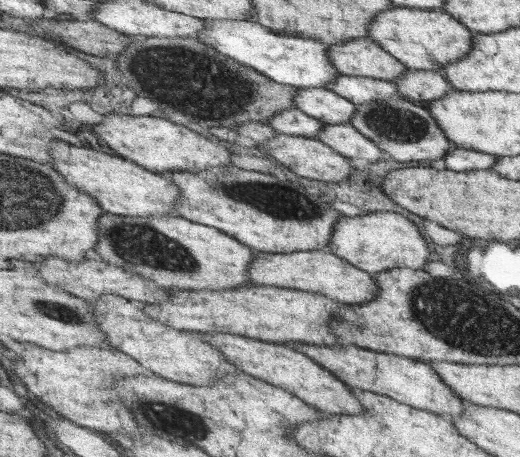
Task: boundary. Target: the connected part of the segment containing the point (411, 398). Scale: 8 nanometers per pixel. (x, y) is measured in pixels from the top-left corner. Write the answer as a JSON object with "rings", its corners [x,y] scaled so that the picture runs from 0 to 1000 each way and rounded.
{"rings":[[[554,748],[552,753],[571,768],[590,775],[608,792],[613,792],[621,803],[627,803],[635,814],[640,814],[652,829],[658,829],[667,842],[679,849],[692,849],[696,853],[710,853],[723,862],[737,862],[765,880],[781,882],[783,886],[804,891],[812,897],[821,897],[848,910],[879,910],[894,895],[892,875],[842,823],[842,812],[837,812],[823,794],[777,781],[765,775],[750,775],[735,768],[719,768],[715,764],[702,764],[688,755],[660,755],[656,761],[648,757],[612,757],[610,753],[588,753],[587,748]]]}

